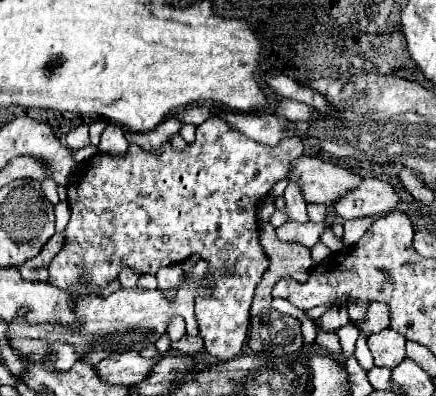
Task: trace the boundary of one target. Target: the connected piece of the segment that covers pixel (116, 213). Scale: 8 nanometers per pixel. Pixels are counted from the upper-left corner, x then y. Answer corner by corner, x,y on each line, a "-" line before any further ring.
210,116
204,124
200,124
198,128
198,138
194,144
190,144
186,150
176,150
172,148
172,144
164,144
160,146
156,152
144,152
140,146
136,144
130,144
128,152
126,154
120,154
120,156
110,156
110,154
94,154
92,158
84,160
78,164
76,172
74,172
74,178
72,178
72,184
68,186
68,204
70,204
70,224
64,232
66,236
66,244
62,248
62,252
52,260
50,264
50,282
60,288
60,290
68,290
70,286
74,284
82,284
82,282
90,282
94,286
106,286
108,282
116,280
120,270
122,268
134,268
138,274
156,274
160,270
160,266
172,266
172,264
180,264
184,260
188,260
190,256
200,256
200,260
206,260
208,262
208,272
210,276
216,280
214,288
208,290
208,288
202,288
202,292
196,294
196,320
198,320
198,334
202,336
204,340
204,350
214,356
214,358
220,358
220,360
232,360
240,354
242,346
244,346
244,340
246,340
246,334
248,334
248,324
250,324
250,306
252,306
252,296
254,296
254,290
256,290
256,284
260,282
264,270
268,268
268,256
264,254
262,246
260,246
260,222
258,222
258,216
256,216
256,208
258,204
268,196
268,192
272,190
272,186
286,178
288,174
288,168
290,168
290,162
300,158
302,156
302,140
298,136
292,136
292,138
284,138
280,140
276,146
266,146
266,144
260,144
256,140
248,140
244,134
240,132
232,132
232,128
228,128
228,124
224,124
224,120
220,120
218,116

